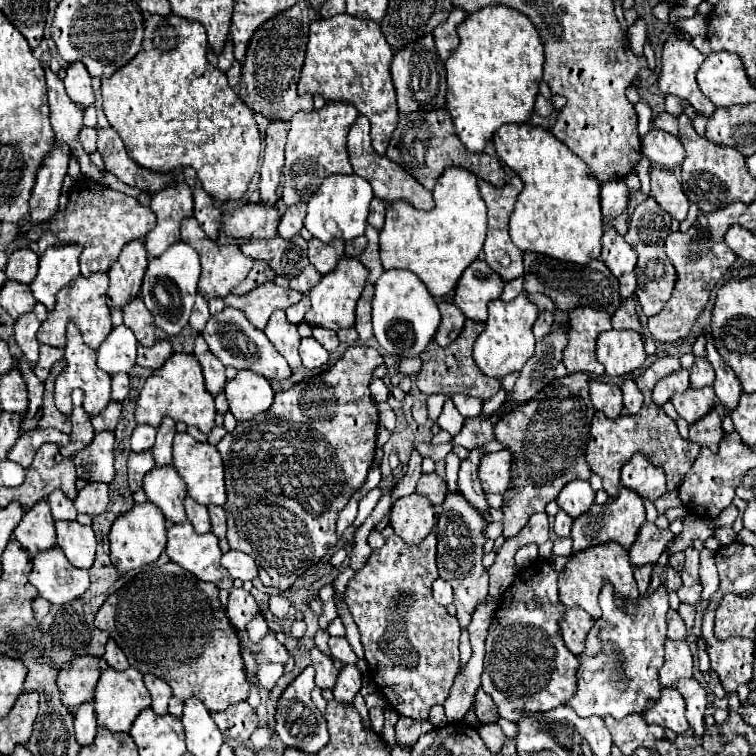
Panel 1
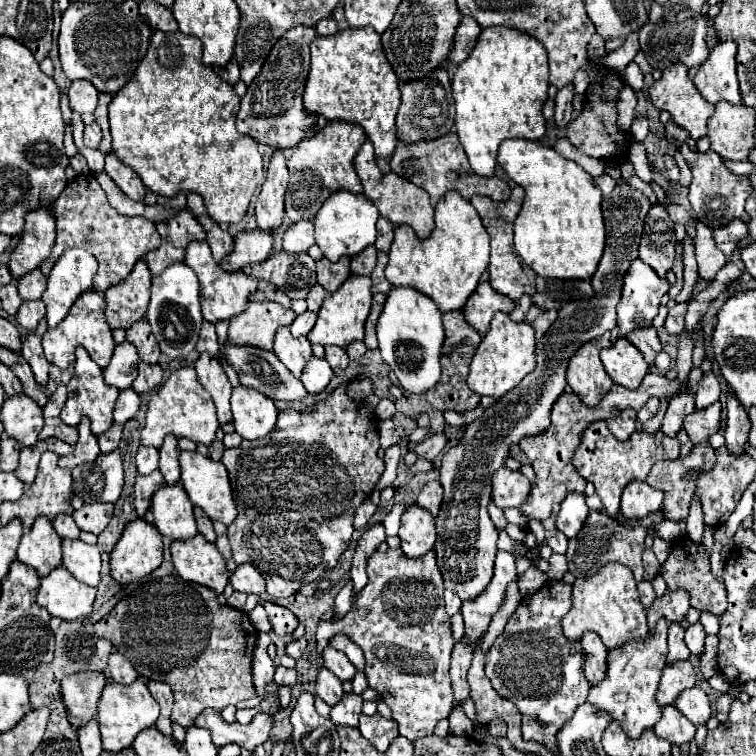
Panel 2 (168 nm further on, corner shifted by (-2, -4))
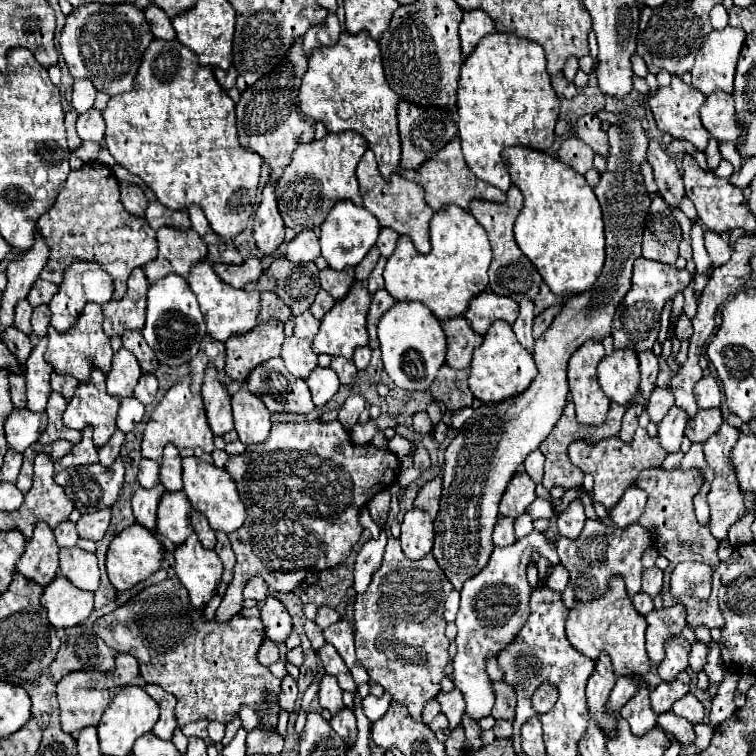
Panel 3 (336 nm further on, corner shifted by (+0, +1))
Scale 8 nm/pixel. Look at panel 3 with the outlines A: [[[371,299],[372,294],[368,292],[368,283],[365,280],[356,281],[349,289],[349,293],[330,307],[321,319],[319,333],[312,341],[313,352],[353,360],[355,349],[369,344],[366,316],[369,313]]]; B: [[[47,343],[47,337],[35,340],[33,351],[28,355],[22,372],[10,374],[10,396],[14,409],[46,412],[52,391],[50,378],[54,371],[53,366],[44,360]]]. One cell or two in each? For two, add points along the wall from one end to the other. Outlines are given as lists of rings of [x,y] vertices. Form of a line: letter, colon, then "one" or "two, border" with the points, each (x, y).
A: one
B: two, border (22, 371), (25, 380), (26, 408)

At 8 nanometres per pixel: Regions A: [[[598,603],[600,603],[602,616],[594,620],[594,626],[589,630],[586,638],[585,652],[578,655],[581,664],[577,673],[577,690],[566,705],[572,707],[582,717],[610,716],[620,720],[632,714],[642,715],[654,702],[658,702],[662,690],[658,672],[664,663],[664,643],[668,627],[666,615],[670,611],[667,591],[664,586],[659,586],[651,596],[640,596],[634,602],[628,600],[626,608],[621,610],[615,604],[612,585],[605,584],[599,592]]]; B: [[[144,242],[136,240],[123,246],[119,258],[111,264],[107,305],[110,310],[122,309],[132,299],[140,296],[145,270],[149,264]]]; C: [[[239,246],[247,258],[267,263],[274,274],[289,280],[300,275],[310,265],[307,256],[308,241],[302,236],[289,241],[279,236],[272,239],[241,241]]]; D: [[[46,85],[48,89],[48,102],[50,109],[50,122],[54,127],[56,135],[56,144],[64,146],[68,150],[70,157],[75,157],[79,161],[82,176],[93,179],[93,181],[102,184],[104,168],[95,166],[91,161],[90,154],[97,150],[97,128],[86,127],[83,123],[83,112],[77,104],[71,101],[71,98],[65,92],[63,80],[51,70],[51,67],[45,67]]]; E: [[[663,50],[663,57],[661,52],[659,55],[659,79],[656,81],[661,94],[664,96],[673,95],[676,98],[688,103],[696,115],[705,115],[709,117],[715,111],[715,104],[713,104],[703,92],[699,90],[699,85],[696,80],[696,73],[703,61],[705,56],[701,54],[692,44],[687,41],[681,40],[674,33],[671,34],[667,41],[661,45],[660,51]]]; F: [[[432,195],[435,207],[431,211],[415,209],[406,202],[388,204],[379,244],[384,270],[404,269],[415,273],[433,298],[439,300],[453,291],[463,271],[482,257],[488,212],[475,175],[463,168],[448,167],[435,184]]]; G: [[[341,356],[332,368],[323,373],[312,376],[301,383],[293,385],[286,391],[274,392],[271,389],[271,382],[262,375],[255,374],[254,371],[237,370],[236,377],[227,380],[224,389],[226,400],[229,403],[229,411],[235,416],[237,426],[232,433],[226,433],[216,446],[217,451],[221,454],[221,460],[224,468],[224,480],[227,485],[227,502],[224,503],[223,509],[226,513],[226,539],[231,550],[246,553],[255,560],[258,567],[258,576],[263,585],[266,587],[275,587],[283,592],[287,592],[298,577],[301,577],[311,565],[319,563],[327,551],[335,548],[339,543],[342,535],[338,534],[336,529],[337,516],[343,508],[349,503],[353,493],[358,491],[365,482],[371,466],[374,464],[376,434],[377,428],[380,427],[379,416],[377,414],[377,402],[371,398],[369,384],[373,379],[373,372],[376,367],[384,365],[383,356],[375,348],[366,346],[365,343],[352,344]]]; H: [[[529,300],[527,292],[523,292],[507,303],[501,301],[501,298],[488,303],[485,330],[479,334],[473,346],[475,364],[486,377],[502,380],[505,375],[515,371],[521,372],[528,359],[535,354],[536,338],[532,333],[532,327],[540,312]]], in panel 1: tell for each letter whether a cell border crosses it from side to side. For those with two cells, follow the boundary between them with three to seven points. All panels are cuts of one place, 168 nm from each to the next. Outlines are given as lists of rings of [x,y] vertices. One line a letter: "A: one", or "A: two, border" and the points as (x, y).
A: one
B: one
C: one
D: two, border (84, 126), (79, 132), (79, 141), (90, 153)
E: one
F: one
G: two, border (275, 393), (268, 409), (249, 421), (237, 422)
H: one

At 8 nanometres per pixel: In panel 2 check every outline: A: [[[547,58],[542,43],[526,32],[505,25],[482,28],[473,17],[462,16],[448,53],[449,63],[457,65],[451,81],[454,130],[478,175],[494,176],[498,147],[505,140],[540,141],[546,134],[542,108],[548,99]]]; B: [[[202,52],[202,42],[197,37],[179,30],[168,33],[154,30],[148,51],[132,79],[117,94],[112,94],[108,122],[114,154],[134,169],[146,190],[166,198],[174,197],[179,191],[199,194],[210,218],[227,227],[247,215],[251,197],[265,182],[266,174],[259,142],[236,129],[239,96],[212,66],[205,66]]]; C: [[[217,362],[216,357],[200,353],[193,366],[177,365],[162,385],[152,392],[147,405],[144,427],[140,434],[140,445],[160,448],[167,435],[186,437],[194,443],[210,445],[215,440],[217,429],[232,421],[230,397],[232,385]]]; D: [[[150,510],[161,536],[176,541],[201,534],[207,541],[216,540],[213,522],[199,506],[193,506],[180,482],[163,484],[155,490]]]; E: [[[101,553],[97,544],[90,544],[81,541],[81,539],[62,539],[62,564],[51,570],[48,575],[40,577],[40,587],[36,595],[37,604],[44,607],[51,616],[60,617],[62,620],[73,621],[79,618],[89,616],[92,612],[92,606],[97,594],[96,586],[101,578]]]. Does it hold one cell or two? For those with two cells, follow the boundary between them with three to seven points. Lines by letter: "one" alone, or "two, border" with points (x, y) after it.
A: two, border (482, 28), (471, 50), (458, 65)
B: one
C: two, border (194, 367), (198, 382), (210, 396), (215, 408), (217, 421), (220, 425)
D: two, border (194, 506), (193, 516), (198, 533)
E: two, border (62, 564), (74, 578), (80, 582), (95, 586)

